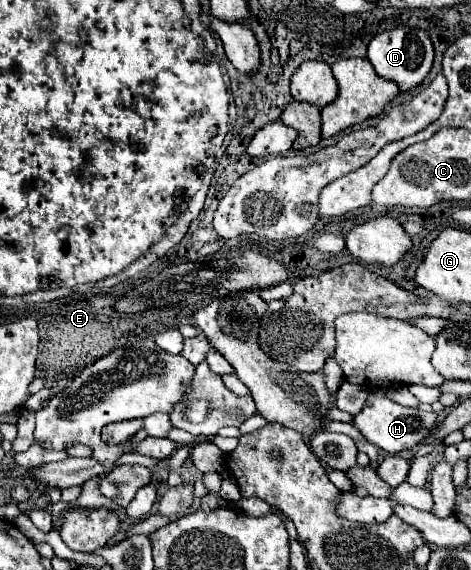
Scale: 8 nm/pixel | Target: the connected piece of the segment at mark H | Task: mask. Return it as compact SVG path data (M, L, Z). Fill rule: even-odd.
M368 393L364 409L354 417L354 425L360 429L360 433L376 447L384 449L390 455L398 455L402 451L408 451L422 443L436 427L438 427L438 415L434 411L422 411L416 407L402 407L394 401L390 401L382 393Z

